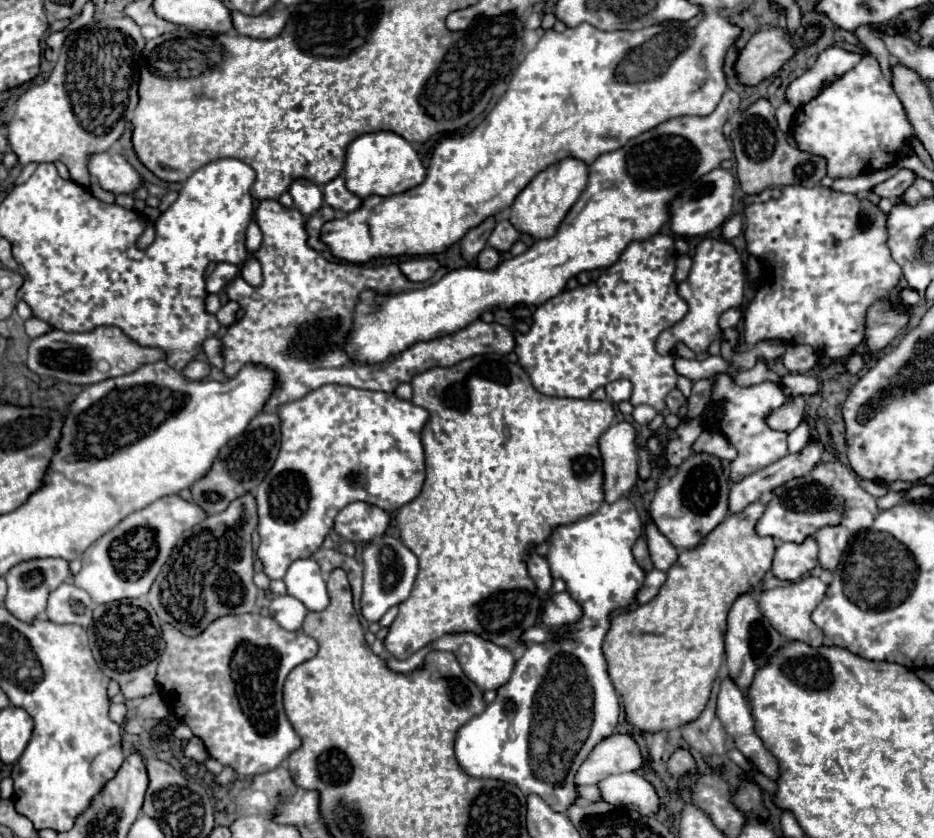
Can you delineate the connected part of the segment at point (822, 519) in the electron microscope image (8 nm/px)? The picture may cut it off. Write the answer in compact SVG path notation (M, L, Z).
M803 476L773 490L773 496L767 500L767 508L759 518L755 532L759 536L771 536L783 542L801 542L805 536L813 536L817 528L823 528L825 524L841 524L841 516L843 500L823 484L815 482L811 476Z

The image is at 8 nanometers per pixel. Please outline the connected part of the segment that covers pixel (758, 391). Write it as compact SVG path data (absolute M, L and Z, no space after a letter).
M719 374L715 378L715 386L713 386L713 402L721 404L721 420L713 426L713 430L723 434L731 442L731 446L735 446L739 450L739 456L731 462L731 468L729 468L731 482L739 482L745 476L777 462L779 458L783 458L787 454L787 434L771 430L765 424L765 416L773 408L779 408L781 404L787 402L787 396L783 394L783 390L777 382L765 380L761 384L741 388L733 382L731 376Z

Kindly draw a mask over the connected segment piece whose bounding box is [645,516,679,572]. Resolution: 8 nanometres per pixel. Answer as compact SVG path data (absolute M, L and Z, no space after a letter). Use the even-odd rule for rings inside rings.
M647 516L645 534L647 534L647 544L649 544L649 552L651 552L651 560L653 560L655 568L667 572L675 564L679 550L657 530L651 516Z

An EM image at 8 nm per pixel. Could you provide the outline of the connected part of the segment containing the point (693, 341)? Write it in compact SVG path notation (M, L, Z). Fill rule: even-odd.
M713 238L701 240L695 248L689 276L679 284L679 294L687 302L689 312L681 322L667 328L657 338L657 352L667 354L677 342L685 342L693 352L705 352L713 340L719 340L723 336L719 328L719 316L725 310L739 306L743 302L743 292L747 282L745 276L747 276L745 264L731 242L713 240Z

